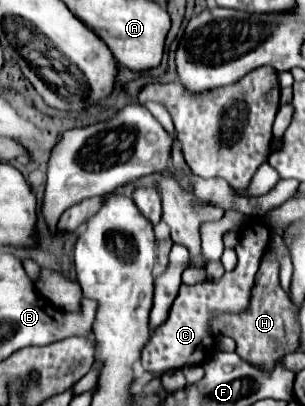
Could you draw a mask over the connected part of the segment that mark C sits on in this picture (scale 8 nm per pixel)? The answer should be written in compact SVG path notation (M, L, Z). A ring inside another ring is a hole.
M249 222L243 228L243 238L235 248L239 262L233 272L225 272L219 282L203 282L195 286L181 284L167 320L153 330L153 336L145 346L145 352L141 358L143 368L149 372L167 372L167 370L179 370L183 366L205 362L215 352L215 338L209 332L211 314L241 312L249 304L255 274L267 246L269 246L269 230L259 222Z

